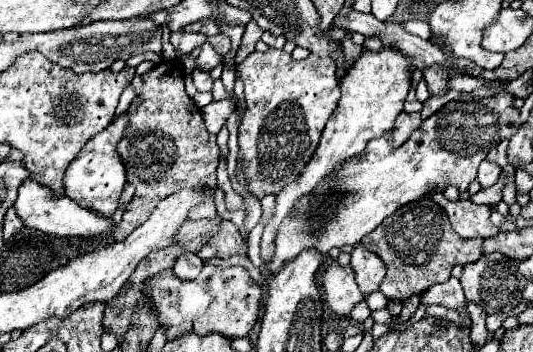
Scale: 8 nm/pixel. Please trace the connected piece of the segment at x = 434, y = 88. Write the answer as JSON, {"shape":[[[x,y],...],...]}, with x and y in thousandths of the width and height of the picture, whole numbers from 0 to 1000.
{"shape":[[[811,185],[803,202],[795,202],[795,224],[803,236],[803,259],[807,270],[829,270],[841,259],[837,236],[841,236],[841,202],[822,190],[822,185]]]}

